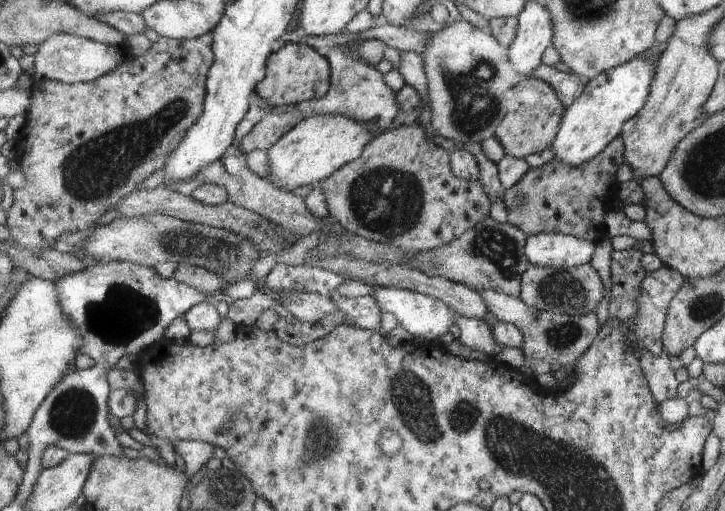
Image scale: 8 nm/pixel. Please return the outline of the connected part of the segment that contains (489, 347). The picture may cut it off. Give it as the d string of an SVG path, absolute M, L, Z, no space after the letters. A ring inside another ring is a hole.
M460 315L456 325L460 329L459 340L462 340L468 348L486 352L493 358L500 352L500 345L494 338L492 323L489 320L470 319Z

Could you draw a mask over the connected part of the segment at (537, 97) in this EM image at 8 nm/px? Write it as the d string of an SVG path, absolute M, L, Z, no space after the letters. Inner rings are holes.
M528 77L510 88L506 94L507 112L504 123L498 128L498 139L504 144L509 156L526 159L530 154L541 153L550 147L559 135L566 107L547 81Z

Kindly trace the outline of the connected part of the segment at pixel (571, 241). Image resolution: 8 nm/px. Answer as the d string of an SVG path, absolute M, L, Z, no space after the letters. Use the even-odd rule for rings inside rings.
M563 233L530 235L524 250L529 264L558 269L588 264L594 252L594 243Z

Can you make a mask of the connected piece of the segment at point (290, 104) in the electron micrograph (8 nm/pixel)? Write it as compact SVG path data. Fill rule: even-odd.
M288 43L271 57L267 66L267 80L260 82L257 93L274 108L297 109L299 104L324 98L331 92L331 61L310 46Z

